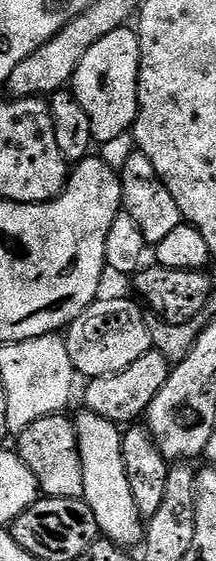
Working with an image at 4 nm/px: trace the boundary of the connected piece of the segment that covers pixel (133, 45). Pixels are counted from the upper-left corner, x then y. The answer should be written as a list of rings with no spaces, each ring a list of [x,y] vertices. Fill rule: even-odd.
[[[130,26],[101,37],[77,65],[73,94],[89,117],[95,143],[102,145],[134,128],[139,112],[139,37]]]

